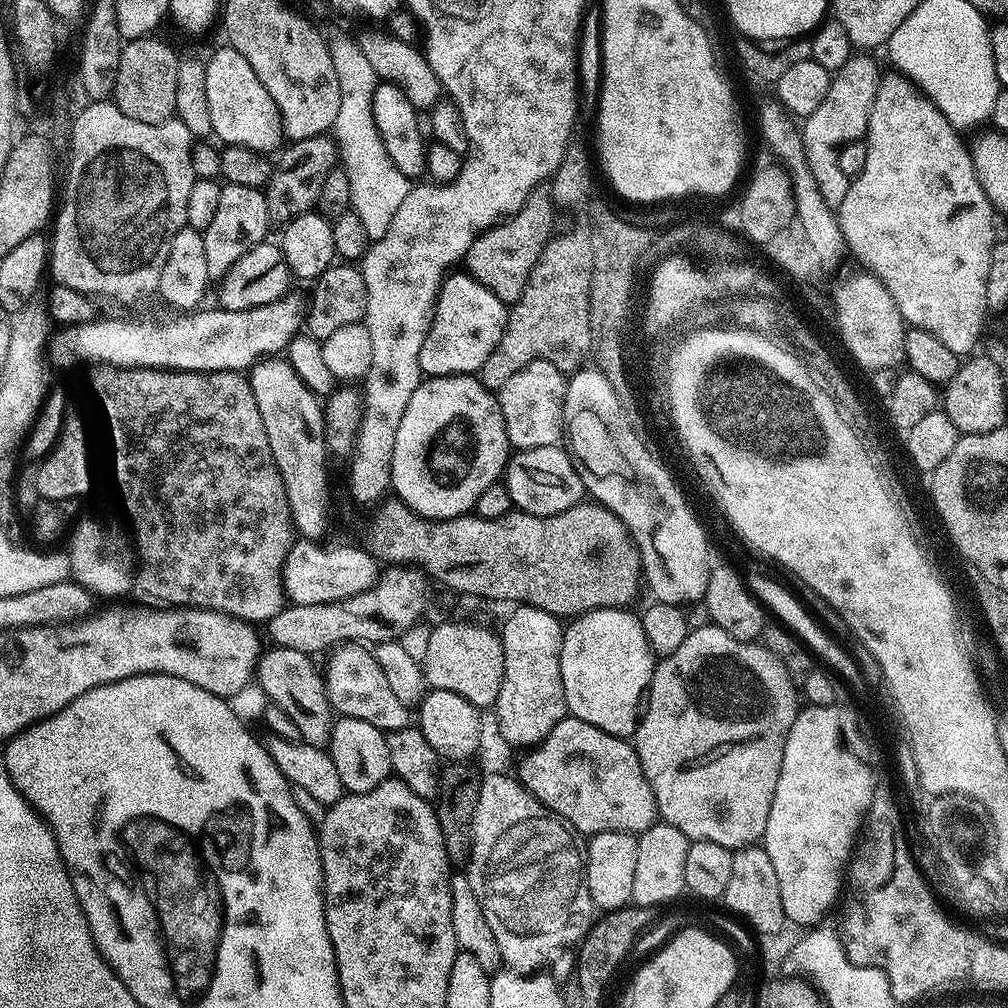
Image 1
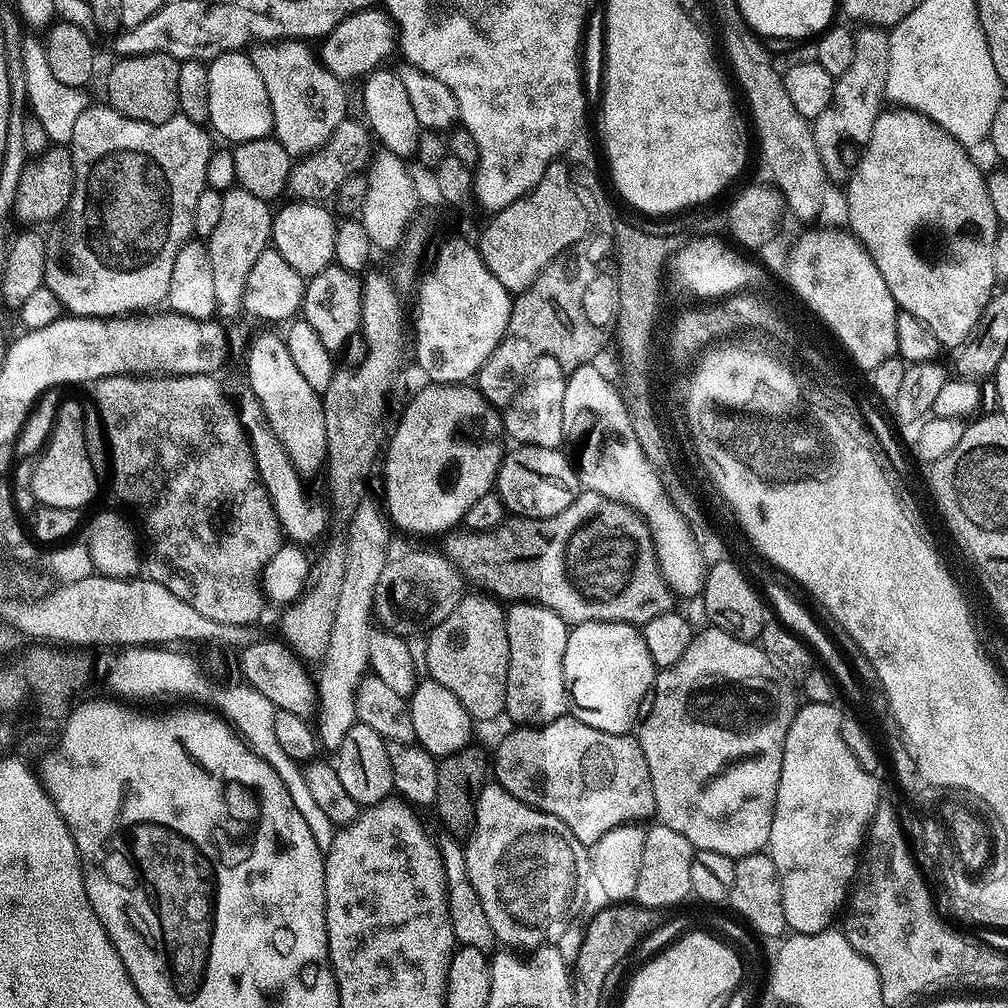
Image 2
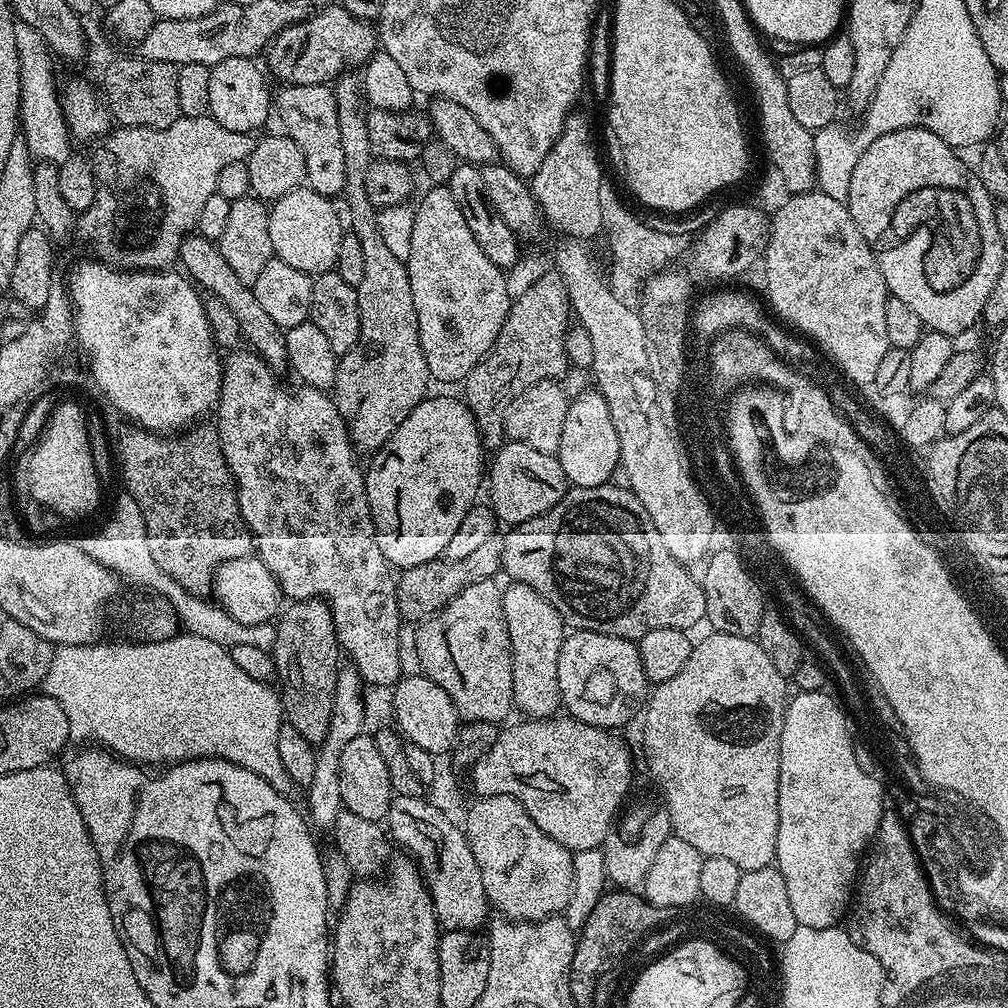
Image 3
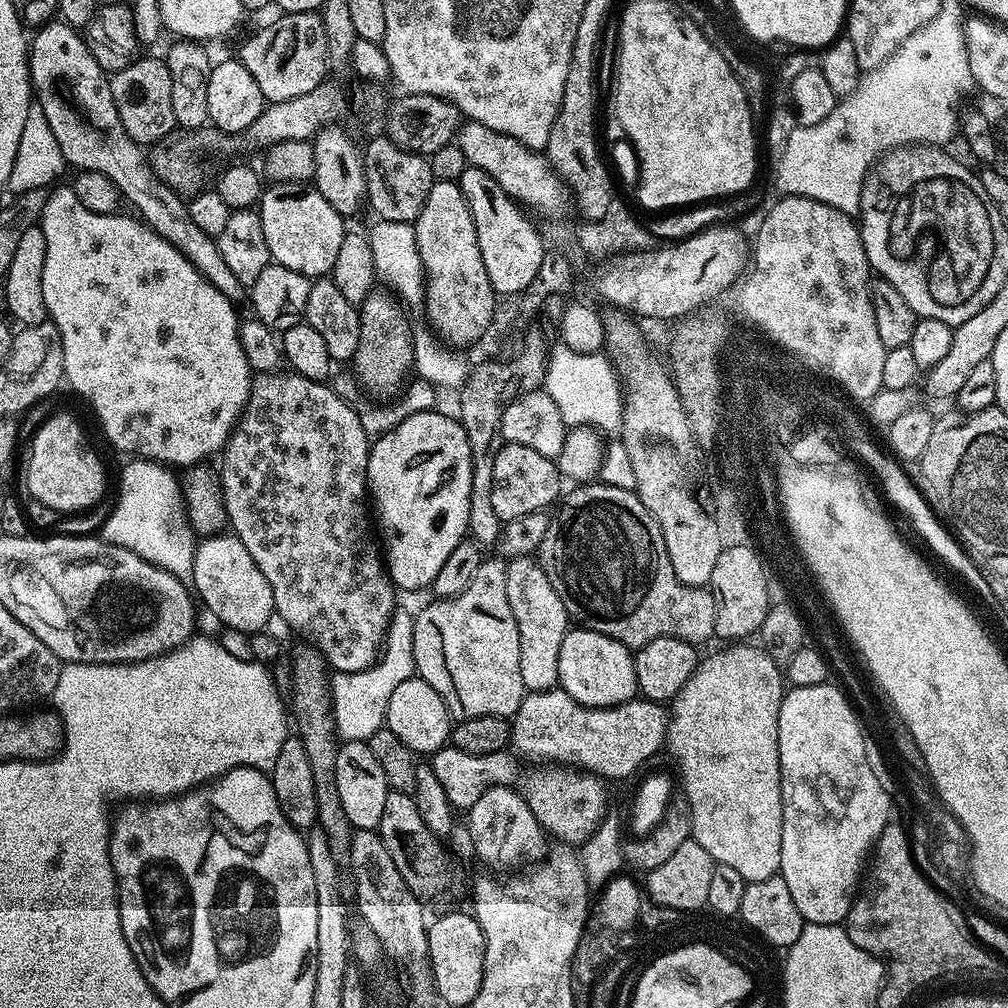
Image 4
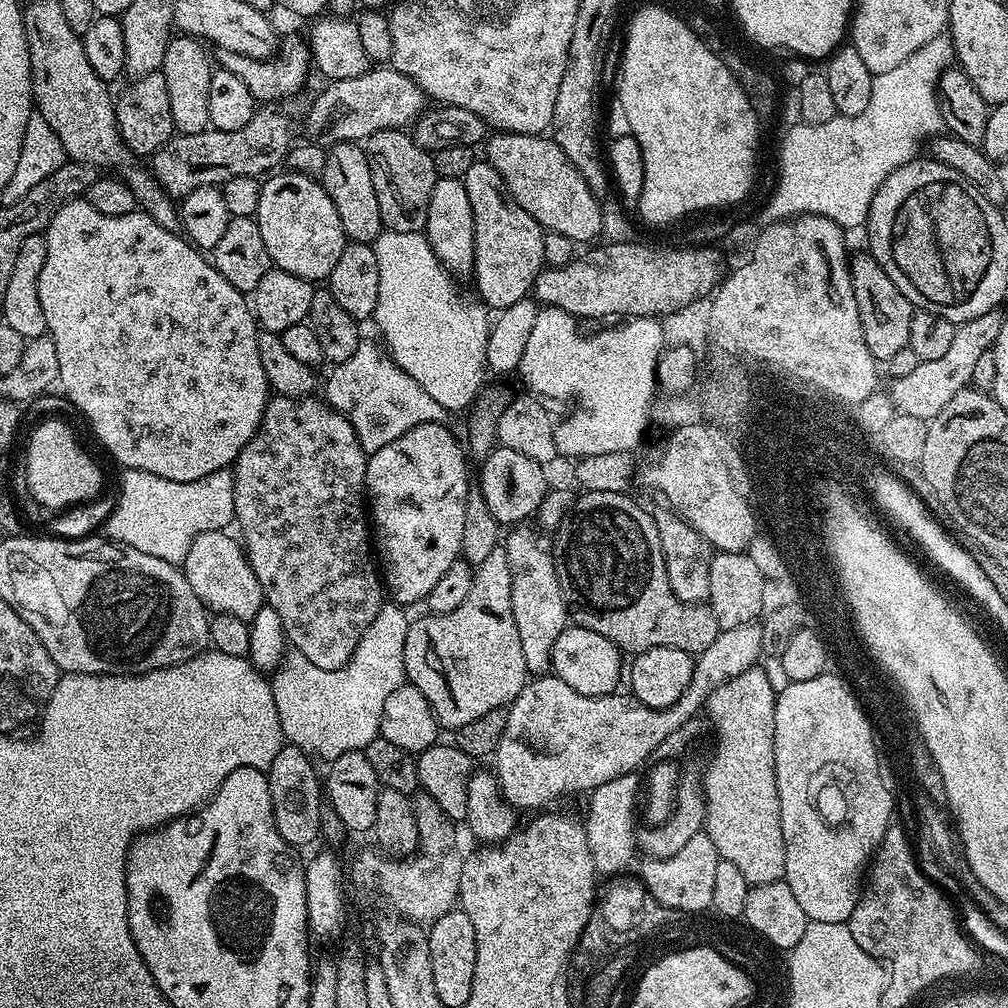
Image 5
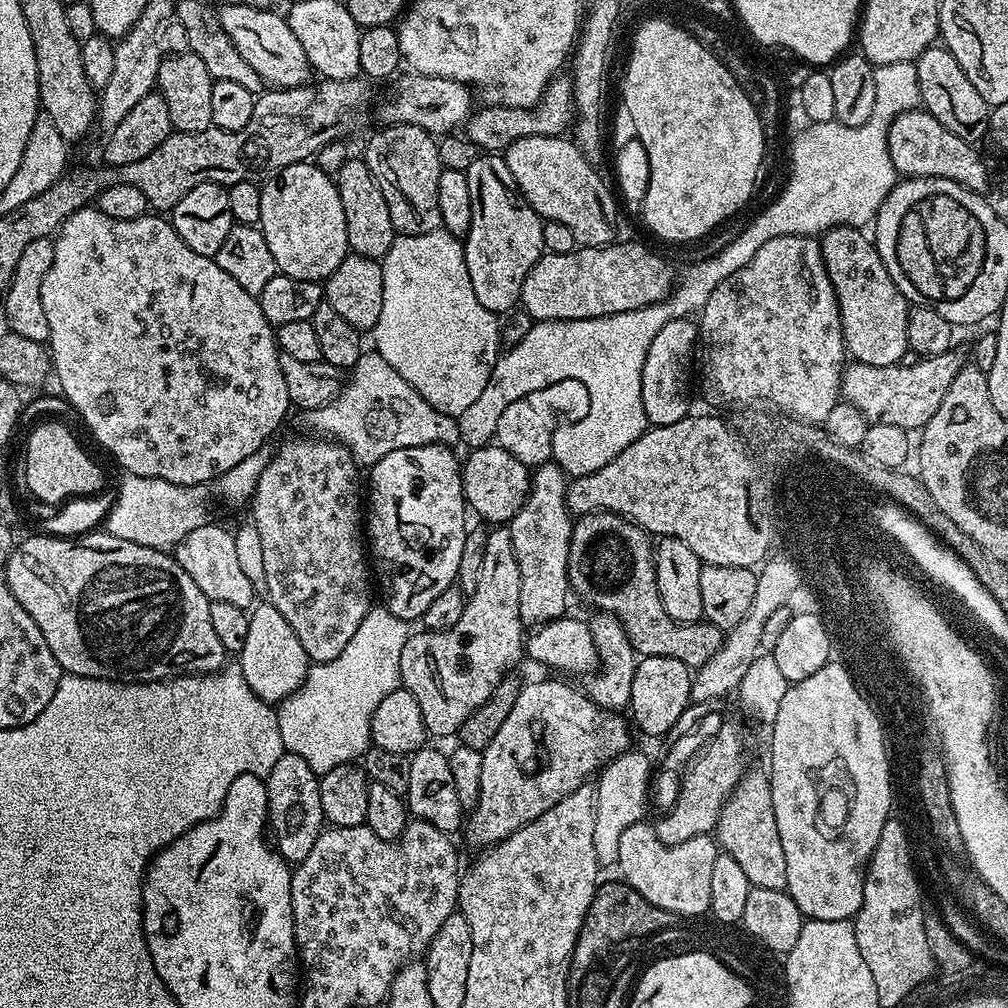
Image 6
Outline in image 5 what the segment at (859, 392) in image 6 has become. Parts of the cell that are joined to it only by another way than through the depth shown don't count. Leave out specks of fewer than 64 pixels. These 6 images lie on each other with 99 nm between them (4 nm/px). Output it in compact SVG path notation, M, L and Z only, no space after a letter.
M1000 310L987 312L964 324L957 324L954 343L946 349L946 354L942 354L942 358L921 360L906 377L893 379L890 397L895 411L899 415L927 422L934 419L942 410L946 410L946 402L950 402L954 394L958 394L971 385L978 357L993 351L998 334L1006 323L1006 316L1002 313L1003 311Z

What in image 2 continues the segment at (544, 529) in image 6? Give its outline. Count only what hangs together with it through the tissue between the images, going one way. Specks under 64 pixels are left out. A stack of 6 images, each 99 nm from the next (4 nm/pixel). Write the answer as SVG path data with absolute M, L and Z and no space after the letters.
M516 602L507 609L506 638L510 642L510 666L506 674L507 719L520 726L543 726L570 712L568 688L564 685L564 655L569 624L546 606Z

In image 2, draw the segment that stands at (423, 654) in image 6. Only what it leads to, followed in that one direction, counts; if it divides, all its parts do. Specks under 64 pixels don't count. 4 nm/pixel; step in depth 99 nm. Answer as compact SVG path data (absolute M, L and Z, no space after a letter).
M488 594L476 595L480 596L465 595L451 614L427 633L426 666L427 675L446 686L466 706L473 721L480 722L505 715L510 642L506 638L506 612L501 601Z

